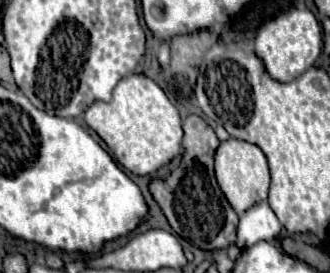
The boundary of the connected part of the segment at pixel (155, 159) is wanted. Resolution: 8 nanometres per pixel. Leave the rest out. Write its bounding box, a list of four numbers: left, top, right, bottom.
[85,74,181,176]

